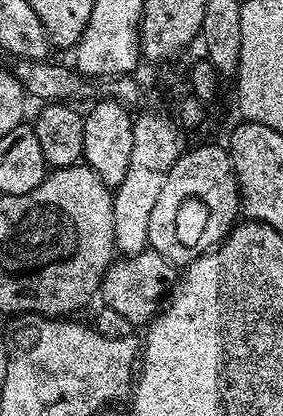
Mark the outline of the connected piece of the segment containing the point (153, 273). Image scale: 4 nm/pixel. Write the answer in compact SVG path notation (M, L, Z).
M144 249L136 255L116 258L109 264L99 286L99 295L109 309L117 309L132 325L146 325L159 314L176 278L176 268L165 261L161 253Z

